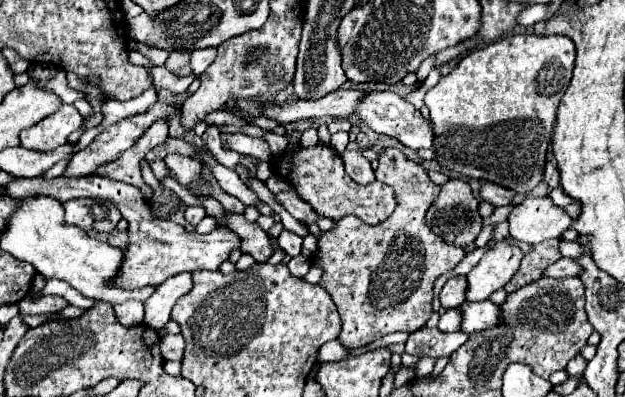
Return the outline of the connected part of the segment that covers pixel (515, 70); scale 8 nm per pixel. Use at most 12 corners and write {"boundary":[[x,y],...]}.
{"boundary":[[518,34],[424,96],[434,160],[518,194],[544,174],[576,48]]}

